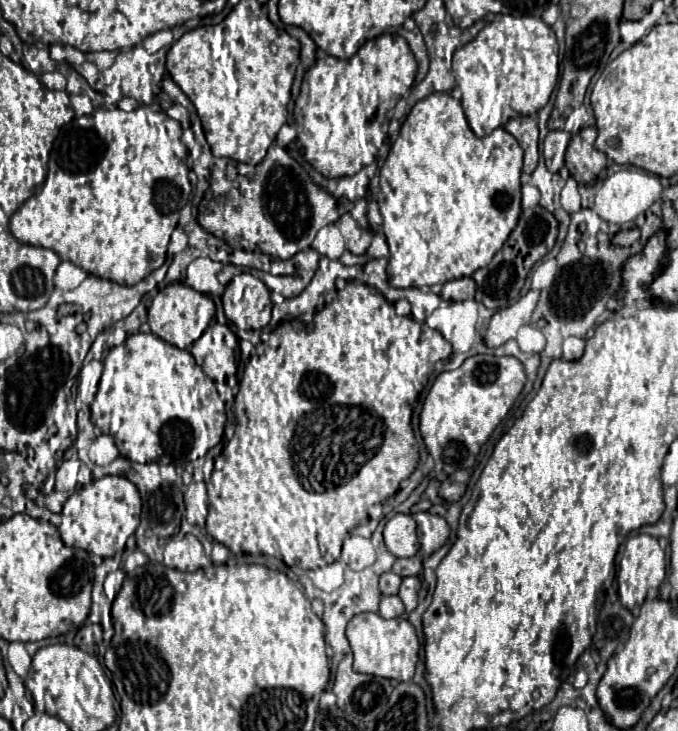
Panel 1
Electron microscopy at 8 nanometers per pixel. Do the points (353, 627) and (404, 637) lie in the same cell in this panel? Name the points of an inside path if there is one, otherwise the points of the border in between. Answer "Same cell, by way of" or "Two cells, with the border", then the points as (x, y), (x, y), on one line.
Same cell, by way of (379, 633)

